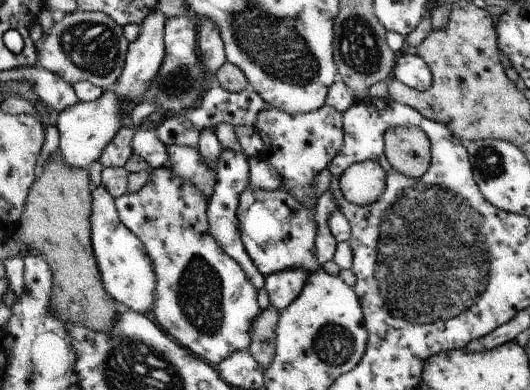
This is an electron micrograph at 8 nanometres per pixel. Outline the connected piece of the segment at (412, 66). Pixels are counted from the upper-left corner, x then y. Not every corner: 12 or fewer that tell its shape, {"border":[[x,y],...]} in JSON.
{"border":[[403,53],[392,78],[417,91],[431,88],[431,67]]}

